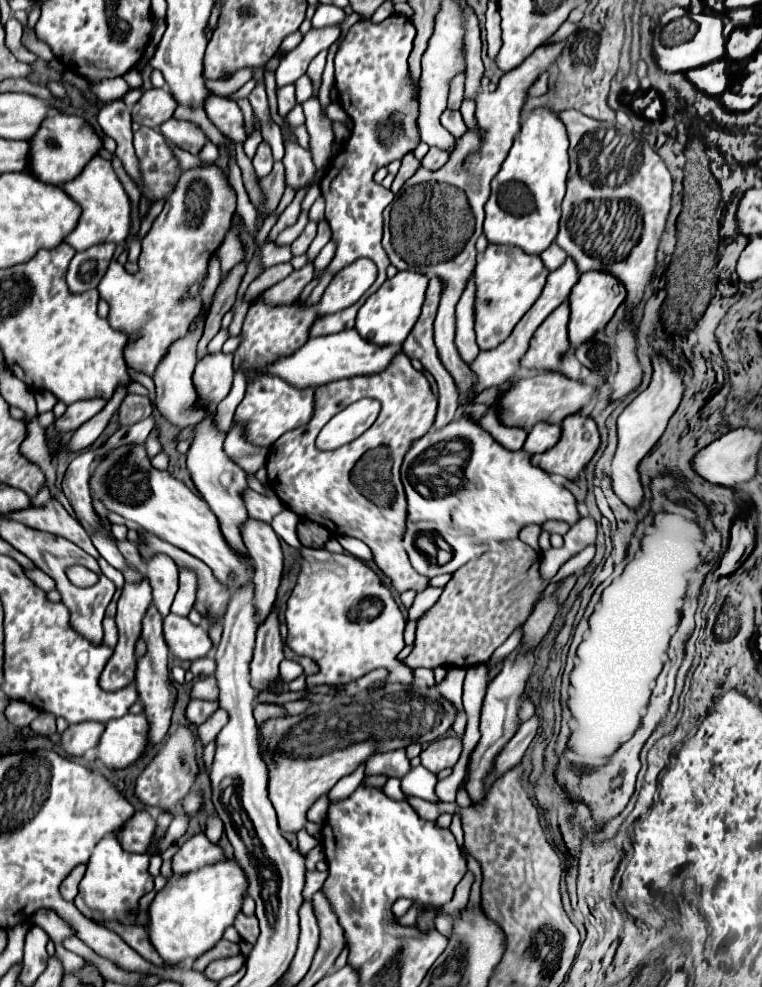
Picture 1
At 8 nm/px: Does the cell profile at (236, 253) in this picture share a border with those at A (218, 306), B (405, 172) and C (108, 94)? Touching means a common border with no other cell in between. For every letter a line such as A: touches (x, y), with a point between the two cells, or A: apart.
A: touches (232, 267)
B: apart
C: apart

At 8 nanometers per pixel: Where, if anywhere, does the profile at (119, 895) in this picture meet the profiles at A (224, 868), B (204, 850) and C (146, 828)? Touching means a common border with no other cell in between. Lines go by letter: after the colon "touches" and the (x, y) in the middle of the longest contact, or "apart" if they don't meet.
A: touches (148, 919)
B: apart
C: touches (127, 850)

